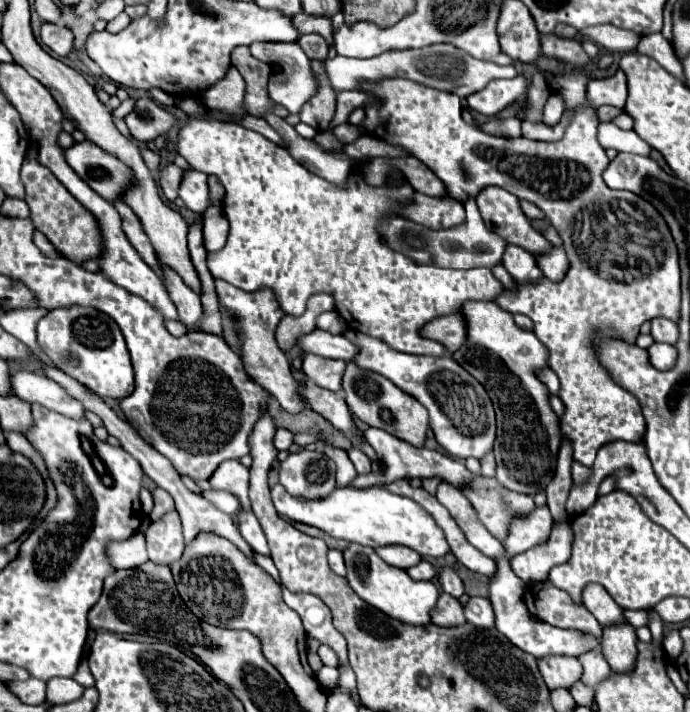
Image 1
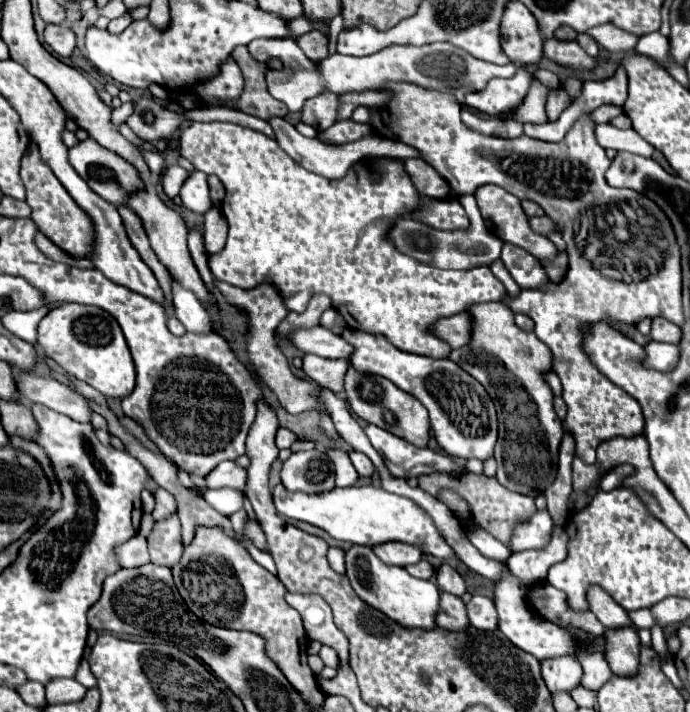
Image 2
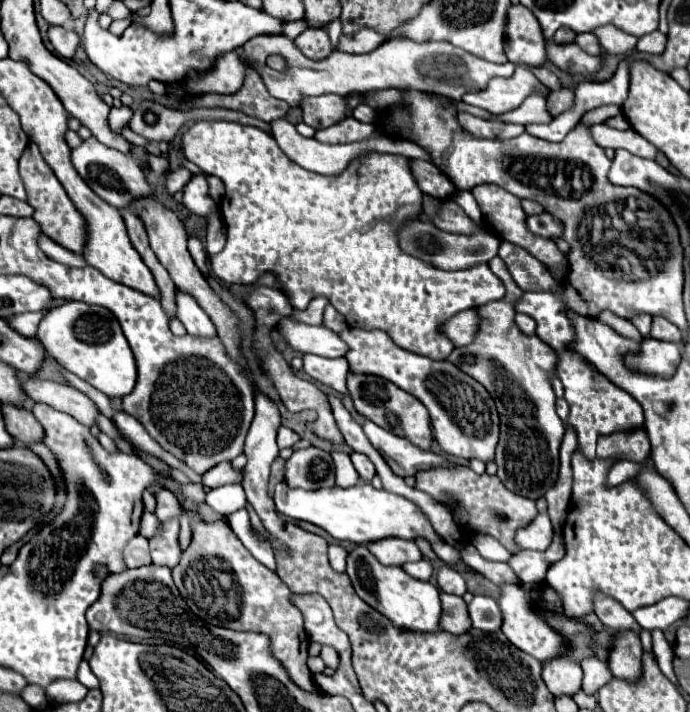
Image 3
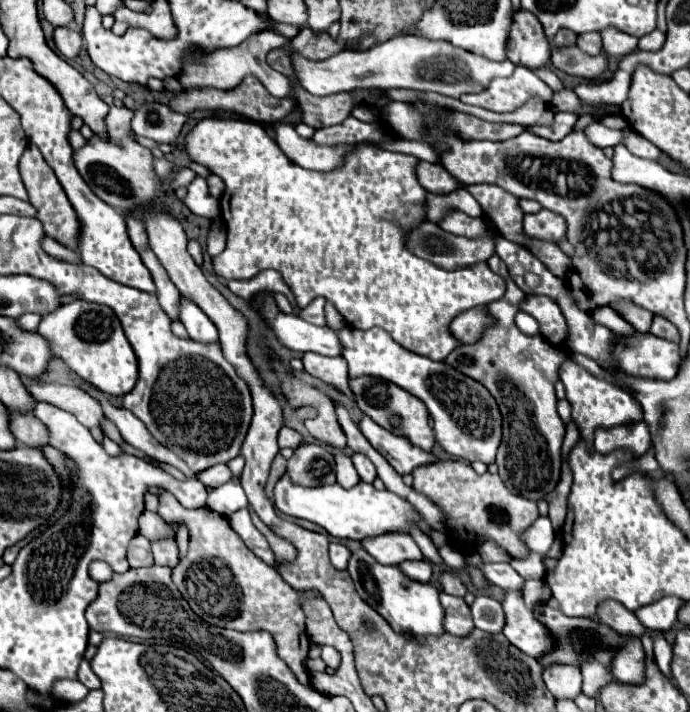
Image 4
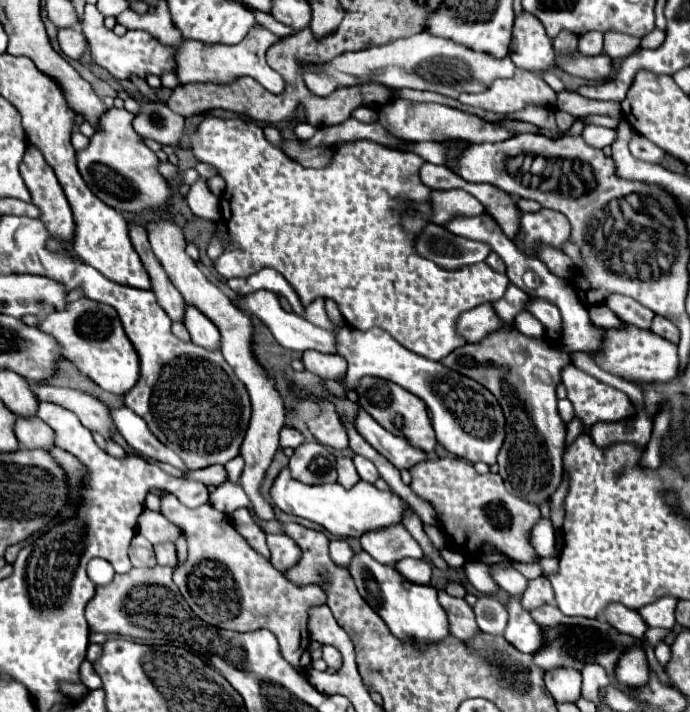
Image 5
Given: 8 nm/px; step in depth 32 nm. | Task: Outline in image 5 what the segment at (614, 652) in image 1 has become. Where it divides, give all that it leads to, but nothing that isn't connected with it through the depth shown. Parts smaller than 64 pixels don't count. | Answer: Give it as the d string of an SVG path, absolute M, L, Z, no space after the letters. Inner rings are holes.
M640 646L630 648L616 664L616 678L630 688L644 686L648 682L648 676L650 676L648 660Z

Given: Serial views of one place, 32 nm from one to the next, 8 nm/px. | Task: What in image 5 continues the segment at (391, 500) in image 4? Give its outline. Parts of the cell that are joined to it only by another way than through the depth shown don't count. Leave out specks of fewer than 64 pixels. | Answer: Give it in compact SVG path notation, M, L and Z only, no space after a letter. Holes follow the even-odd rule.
M288 466L280 470L280 474L274 480L274 486L270 488L270 496L274 500L274 506L282 512L308 518L320 526L324 526L328 532L332 532L338 538L360 538L368 530L376 530L382 526L390 526L402 520L402 500L392 492L382 492L374 484L368 484L360 480L350 490L344 486L334 484L318 484L318 486L306 486L304 482L298 482L290 476Z

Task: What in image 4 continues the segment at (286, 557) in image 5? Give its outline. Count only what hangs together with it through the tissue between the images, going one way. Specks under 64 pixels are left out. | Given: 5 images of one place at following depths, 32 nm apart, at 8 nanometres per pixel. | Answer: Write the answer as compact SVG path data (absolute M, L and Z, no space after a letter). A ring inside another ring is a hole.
M249 509L252 522L266 536L272 552L274 552L274 560L276 560L276 568L280 568L280 564L286 564L286 562L292 562L298 554L298 550L294 548L294 544L282 536L276 536L272 530L270 530L257 516L253 509Z

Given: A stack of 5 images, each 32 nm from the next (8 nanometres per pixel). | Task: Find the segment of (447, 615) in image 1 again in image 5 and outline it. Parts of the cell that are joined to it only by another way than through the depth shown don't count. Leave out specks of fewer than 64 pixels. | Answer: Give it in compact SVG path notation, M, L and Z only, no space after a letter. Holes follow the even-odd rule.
M438 590L438 600L448 614L452 636L460 638L462 642L470 642L476 634L480 634L474 610L464 598L452 598L444 590Z

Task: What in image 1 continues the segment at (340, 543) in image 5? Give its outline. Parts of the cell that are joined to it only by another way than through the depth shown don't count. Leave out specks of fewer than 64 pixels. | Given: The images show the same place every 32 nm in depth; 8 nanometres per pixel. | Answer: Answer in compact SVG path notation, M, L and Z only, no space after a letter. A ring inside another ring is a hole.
M330 550L330 552L328 552L328 562L330 562L330 568L332 568L338 576L344 576L344 574L346 574L344 558L342 558L342 552L340 552L340 550Z

